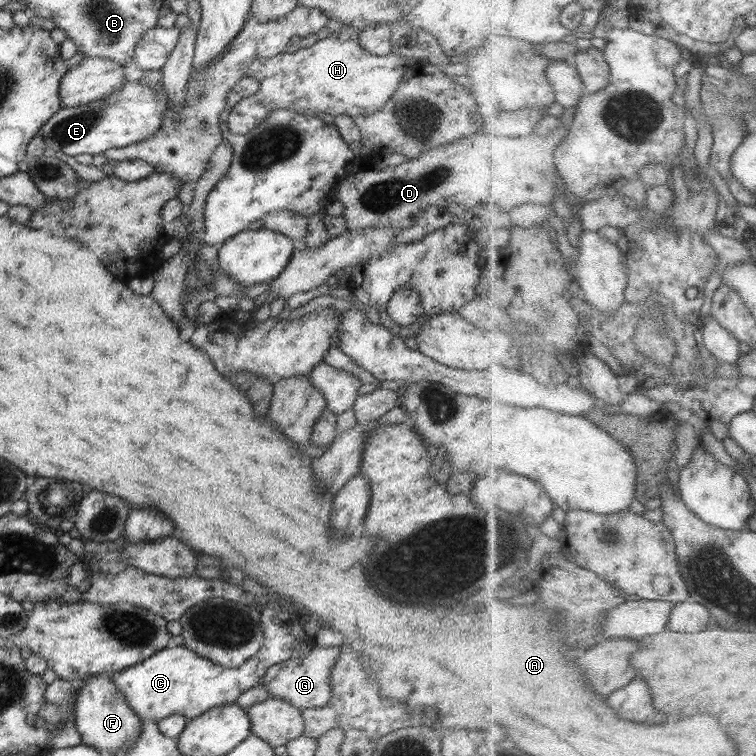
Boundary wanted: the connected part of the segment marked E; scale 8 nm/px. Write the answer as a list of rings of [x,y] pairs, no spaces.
[[[123,80],[123,87],[110,94],[75,107],[62,107],[42,126],[44,143],[51,154],[61,152],[76,157],[78,154],[92,154],[131,146],[152,138],[163,125],[163,118],[169,103],[164,91],[153,89],[140,80]]]

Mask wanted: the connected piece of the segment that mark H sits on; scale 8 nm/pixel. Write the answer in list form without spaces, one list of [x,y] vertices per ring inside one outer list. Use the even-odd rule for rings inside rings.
[[[344,26],[340,33],[317,40],[311,47],[293,53],[283,52],[272,58],[259,58],[247,64],[250,78],[258,82],[258,89],[239,101],[228,114],[229,129],[234,134],[248,134],[273,110],[287,108],[308,117],[317,114],[371,115],[392,98],[397,86],[410,74],[415,74],[423,63],[412,57],[392,52],[377,57],[359,43],[354,27]]]

